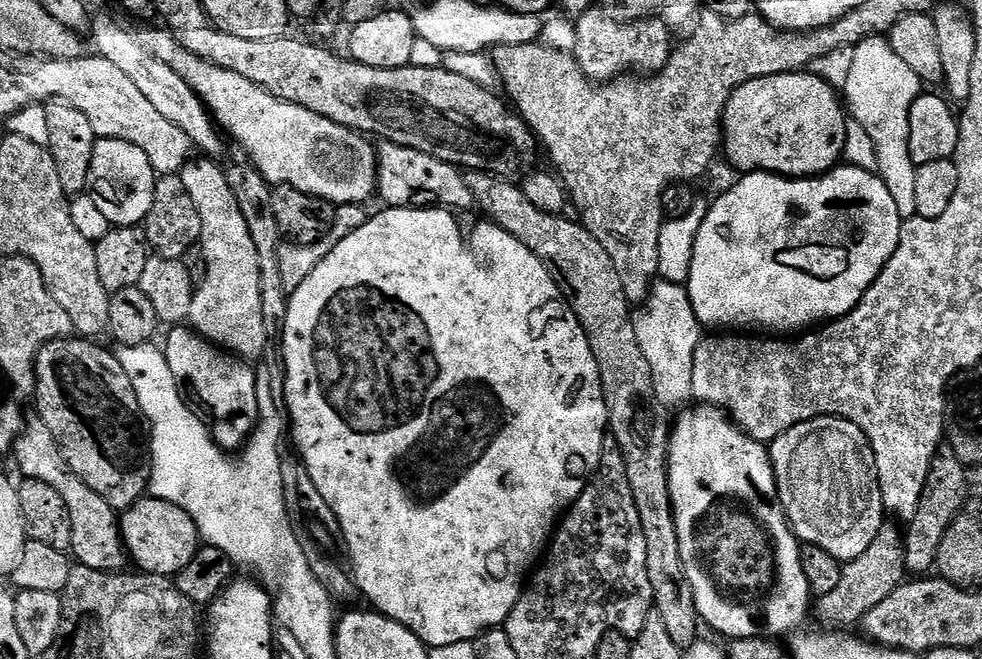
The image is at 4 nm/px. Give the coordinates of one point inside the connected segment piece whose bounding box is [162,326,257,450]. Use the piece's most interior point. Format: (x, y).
(226, 386)

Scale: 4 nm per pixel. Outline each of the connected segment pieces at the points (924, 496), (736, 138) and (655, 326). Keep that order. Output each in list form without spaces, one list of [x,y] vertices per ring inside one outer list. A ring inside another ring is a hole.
[[[938,454],[930,461],[927,479],[924,482],[920,500],[907,521],[908,528],[903,529],[904,566],[914,576],[929,573],[935,567],[936,552],[941,544],[950,520],[961,511],[966,494],[963,489],[966,484],[965,467],[952,454]]]
[[[801,70],[754,78],[739,84],[722,104],[722,152],[744,174],[770,172],[774,176],[811,178],[835,167],[841,159],[846,131],[846,112],[841,97],[820,76]]]
[[[659,279],[649,287],[642,307],[633,313],[632,329],[651,374],[653,397],[659,405],[685,405],[693,392],[694,350],[702,339],[702,325],[694,314],[687,287]]]

